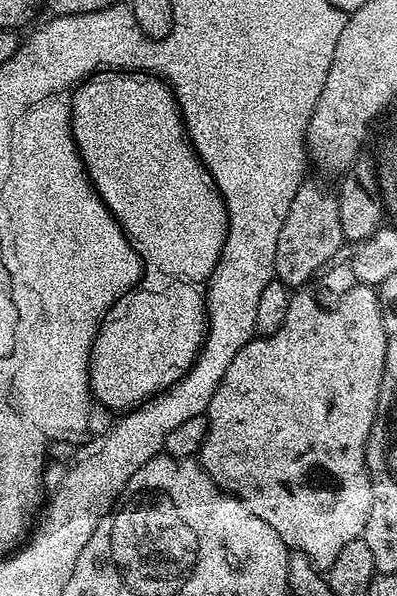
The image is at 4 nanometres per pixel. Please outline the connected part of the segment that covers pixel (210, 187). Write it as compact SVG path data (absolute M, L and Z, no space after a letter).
M101 75L96 79L86 80L78 84L73 92L73 141L77 145L77 152L81 154L81 161L85 164L85 171L89 175L89 180L93 182L93 188L103 199L103 203L111 211L111 215L119 222L124 229L129 229L134 240L141 245L142 252L150 256L158 268L165 269L185 279L195 279L196 277L208 277L215 271L215 267L221 258L221 252L225 246L225 240L229 234L229 212L225 206L224 199L221 198L219 187L213 181L213 176L209 174L209 169L197 156L196 149L193 148L185 128L184 120L176 119L179 113L178 106L174 104L175 98L172 89L164 80L152 75Z

